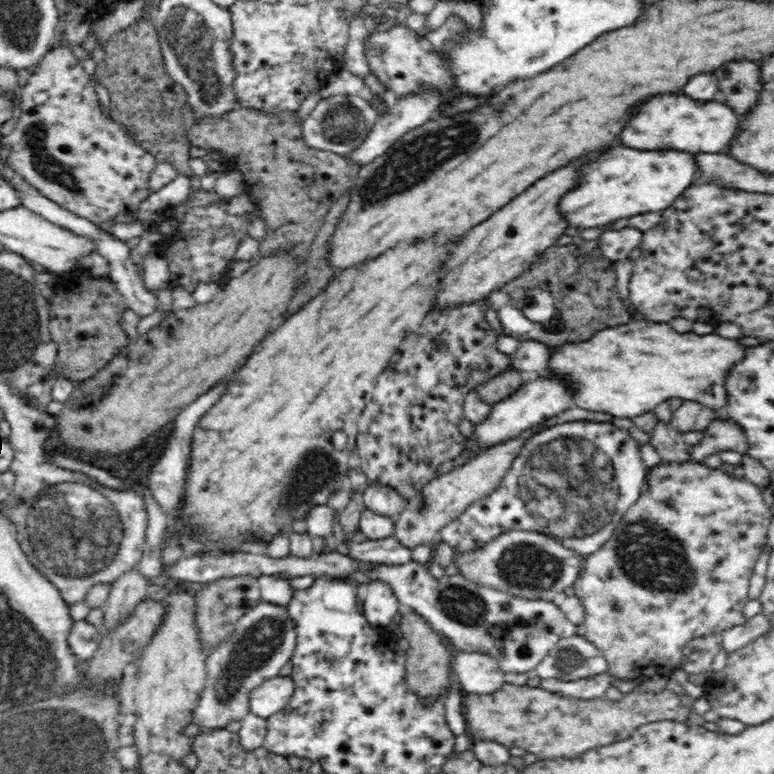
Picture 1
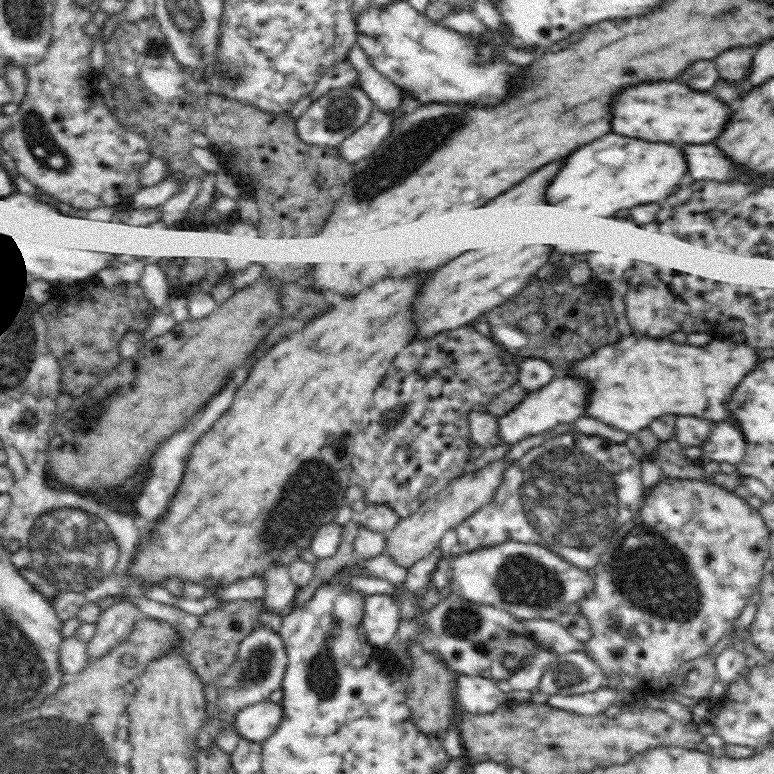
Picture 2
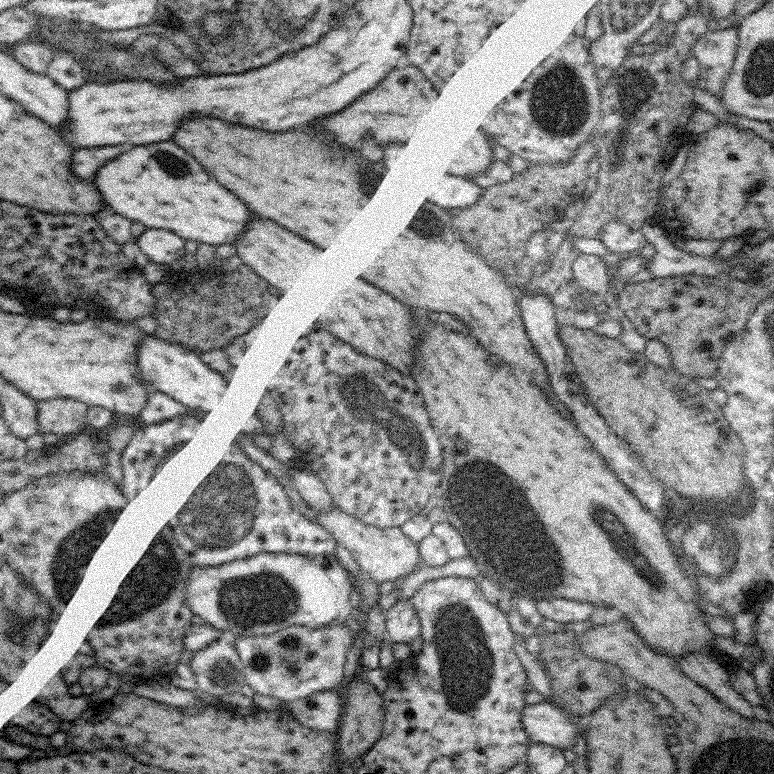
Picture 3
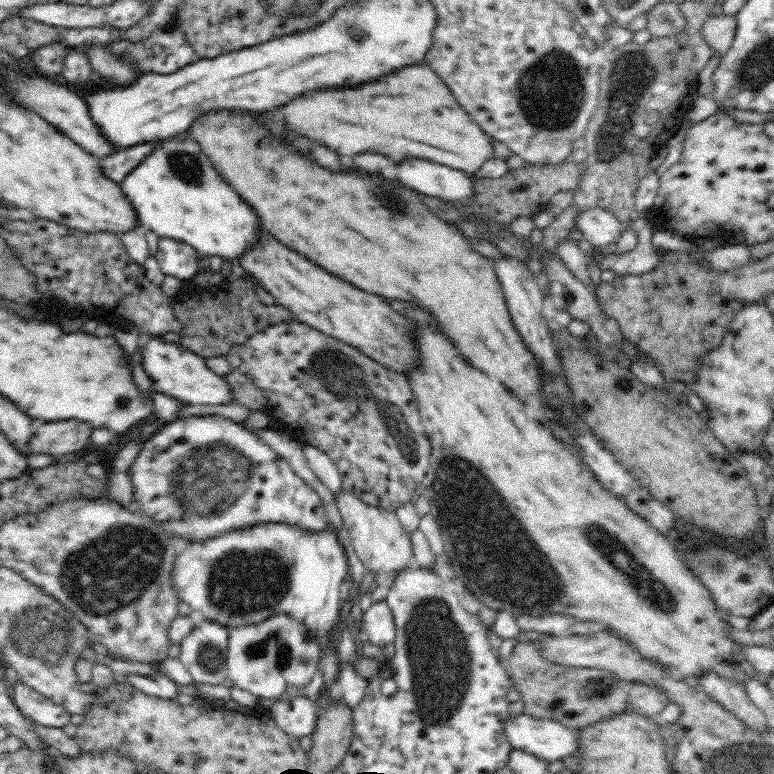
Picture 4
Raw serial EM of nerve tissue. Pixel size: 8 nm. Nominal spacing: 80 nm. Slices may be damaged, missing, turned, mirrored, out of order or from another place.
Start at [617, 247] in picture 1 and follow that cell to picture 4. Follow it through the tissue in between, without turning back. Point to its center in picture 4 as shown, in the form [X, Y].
[173, 258]

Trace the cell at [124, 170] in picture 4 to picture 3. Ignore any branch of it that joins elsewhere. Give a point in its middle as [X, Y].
[87, 163]

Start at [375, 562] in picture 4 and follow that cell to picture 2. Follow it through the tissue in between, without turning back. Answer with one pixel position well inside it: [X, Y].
[416, 536]

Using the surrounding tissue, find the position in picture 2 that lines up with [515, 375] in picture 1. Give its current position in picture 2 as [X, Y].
[514, 386]

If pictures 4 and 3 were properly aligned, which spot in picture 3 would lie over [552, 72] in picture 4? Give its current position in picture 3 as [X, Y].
[560, 81]

